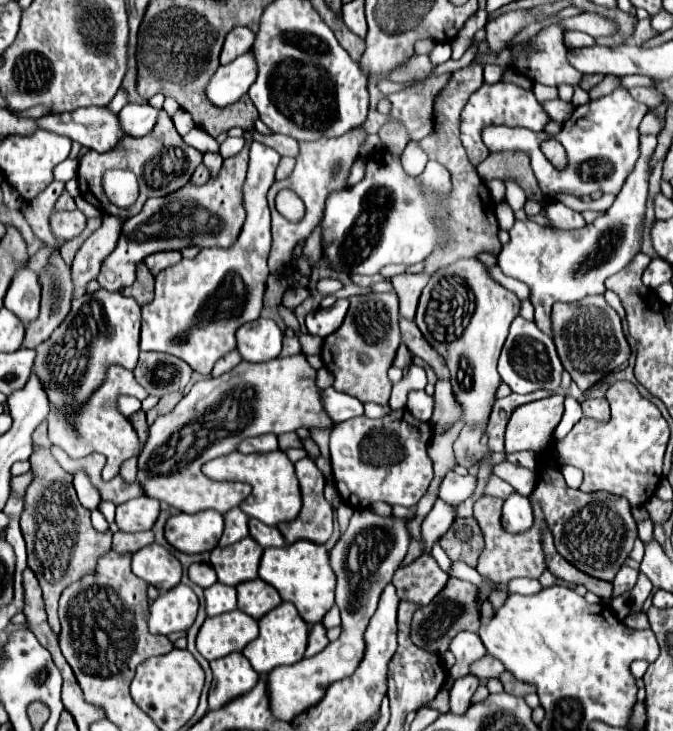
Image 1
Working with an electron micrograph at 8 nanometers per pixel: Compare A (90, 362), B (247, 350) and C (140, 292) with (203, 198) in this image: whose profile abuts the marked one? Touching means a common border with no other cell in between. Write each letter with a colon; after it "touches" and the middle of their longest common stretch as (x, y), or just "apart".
A: touches (110, 290)
B: apart
C: touches (134, 279)

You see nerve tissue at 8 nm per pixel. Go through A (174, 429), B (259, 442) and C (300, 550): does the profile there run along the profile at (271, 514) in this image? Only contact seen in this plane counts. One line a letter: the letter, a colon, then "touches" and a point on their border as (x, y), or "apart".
A: touches (211, 460)
B: touches (256, 452)
C: apart

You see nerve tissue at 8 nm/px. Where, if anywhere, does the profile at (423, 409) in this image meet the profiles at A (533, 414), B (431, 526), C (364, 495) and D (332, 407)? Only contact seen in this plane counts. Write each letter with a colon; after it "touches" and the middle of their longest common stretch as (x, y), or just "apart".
A: apart
B: apart
C: touches (414, 416)
D: apart

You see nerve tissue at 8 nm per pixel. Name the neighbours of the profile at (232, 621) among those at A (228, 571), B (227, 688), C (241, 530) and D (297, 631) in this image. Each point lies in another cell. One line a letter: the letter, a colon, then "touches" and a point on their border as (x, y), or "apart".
A: apart
B: touches (226, 655)
C: apart
D: touches (255, 638)

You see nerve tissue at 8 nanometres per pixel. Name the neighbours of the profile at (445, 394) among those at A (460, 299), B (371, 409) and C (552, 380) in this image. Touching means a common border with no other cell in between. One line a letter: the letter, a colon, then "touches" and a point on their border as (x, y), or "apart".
A: touches (456, 400)
B: apart
C: apart

